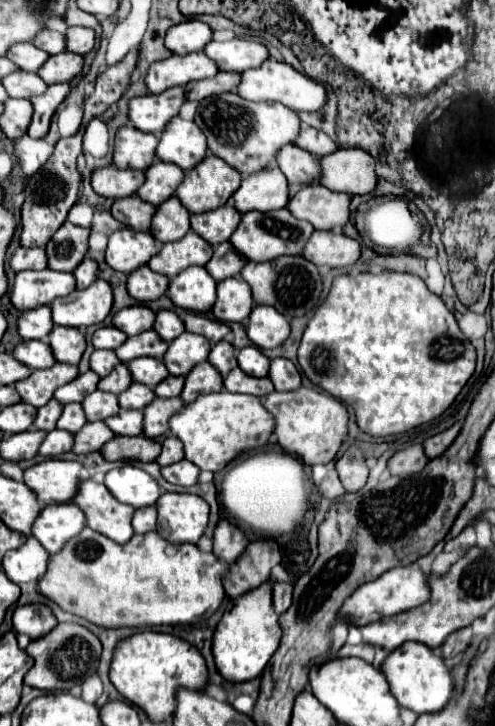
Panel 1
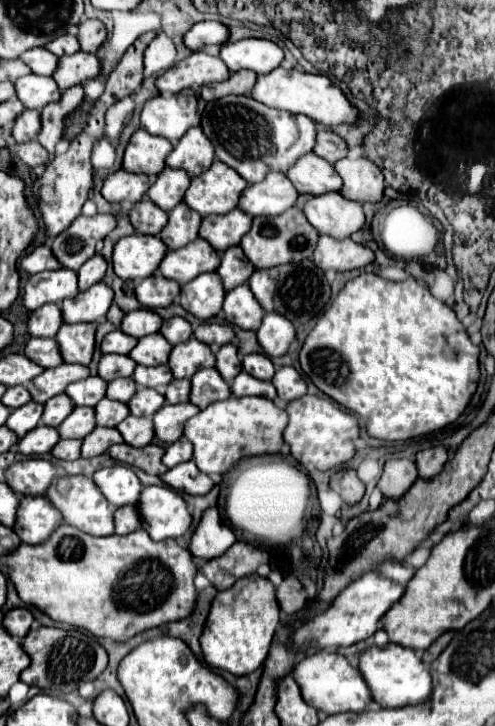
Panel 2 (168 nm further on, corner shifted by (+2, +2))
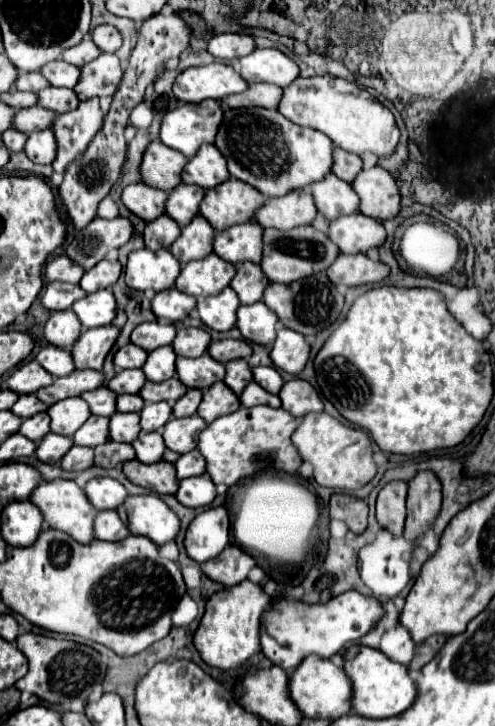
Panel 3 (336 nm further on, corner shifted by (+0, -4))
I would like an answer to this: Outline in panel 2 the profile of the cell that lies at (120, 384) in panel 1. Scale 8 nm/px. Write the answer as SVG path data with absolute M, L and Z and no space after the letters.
M115 378L111 382L107 382L107 398L111 400L119 400L119 402L127 402L133 394L135 394L135 382L133 378Z

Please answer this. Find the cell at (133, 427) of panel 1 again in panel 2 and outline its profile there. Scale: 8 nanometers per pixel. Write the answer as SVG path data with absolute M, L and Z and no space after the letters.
M129 414L119 426L117 430L121 432L123 440L129 446L147 446L153 440L153 422L151 418L133 418L133 414Z

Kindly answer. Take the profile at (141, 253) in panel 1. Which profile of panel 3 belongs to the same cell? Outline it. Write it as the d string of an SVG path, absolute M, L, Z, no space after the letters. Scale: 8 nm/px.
M137 250L129 254L129 262L125 268L125 282L135 290L153 290L163 292L175 286L175 280L181 272L179 260L171 256L169 250Z

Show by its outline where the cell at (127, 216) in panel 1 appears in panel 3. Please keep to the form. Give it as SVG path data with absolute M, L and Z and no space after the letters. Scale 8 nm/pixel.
M163 214L157 220L147 224L147 228L143 232L145 246L149 250L169 248L179 238L179 232L181 232L181 226L175 220L171 220L167 214Z

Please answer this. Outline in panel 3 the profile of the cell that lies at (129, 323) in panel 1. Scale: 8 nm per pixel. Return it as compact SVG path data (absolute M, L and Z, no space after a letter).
M147 322L147 324L141 324L133 330L131 342L137 344L139 348L151 352L155 348L169 346L173 342L175 334L177 334L177 330L169 322Z

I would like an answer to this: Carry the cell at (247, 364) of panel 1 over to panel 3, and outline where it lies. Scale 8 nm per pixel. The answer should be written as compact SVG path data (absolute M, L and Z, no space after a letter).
M257 366L253 368L253 378L259 386L263 386L267 392L277 394L283 388L283 378L273 366Z

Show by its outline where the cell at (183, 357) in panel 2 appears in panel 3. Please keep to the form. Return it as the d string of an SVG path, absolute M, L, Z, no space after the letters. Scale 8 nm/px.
M207 354L199 358L177 358L177 376L187 388L207 390L225 378L225 366Z

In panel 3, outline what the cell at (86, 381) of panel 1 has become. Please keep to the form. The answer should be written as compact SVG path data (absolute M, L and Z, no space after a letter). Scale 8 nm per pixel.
M101 386L101 388L91 390L91 392L83 392L81 398L89 404L89 408L91 408L91 412L95 416L107 416L107 418L111 418L111 414L117 412L117 408L115 408L117 394L111 392L107 386Z

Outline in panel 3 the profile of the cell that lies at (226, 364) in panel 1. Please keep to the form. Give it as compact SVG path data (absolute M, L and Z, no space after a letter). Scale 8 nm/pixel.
M231 360L225 368L227 368L225 384L227 384L237 396L241 396L243 388L253 380L251 366L249 366L245 360Z

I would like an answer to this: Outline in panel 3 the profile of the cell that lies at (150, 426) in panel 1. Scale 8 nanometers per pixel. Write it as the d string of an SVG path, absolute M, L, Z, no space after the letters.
M197 414L187 418L173 418L165 424L163 430L165 446L177 454L187 454L189 450L197 448L197 436L205 426L205 420Z

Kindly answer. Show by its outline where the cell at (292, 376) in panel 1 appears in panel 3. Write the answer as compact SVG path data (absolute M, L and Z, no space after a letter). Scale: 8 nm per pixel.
M299 378L285 382L279 398L283 402L283 408L295 418L303 418L307 412L323 412L323 402L317 390L309 382Z

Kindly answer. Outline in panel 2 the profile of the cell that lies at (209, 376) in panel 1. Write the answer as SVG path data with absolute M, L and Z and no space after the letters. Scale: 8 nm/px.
M203 368L203 370L197 370L197 374L193 374L191 394L189 394L191 404L195 404L203 410L211 402L225 400L229 396L231 396L229 384L221 378L217 368Z

